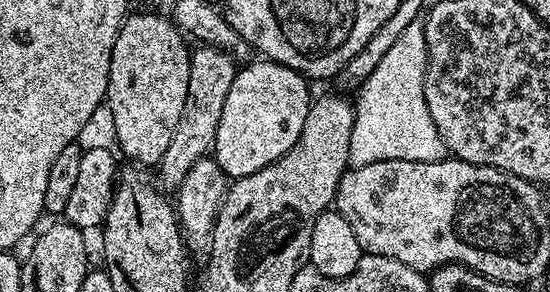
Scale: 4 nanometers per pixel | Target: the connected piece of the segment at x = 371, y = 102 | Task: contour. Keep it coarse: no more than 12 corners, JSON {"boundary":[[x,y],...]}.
{"boundary":[[426,29],[361,84],[350,161],[447,154],[424,101]]}

